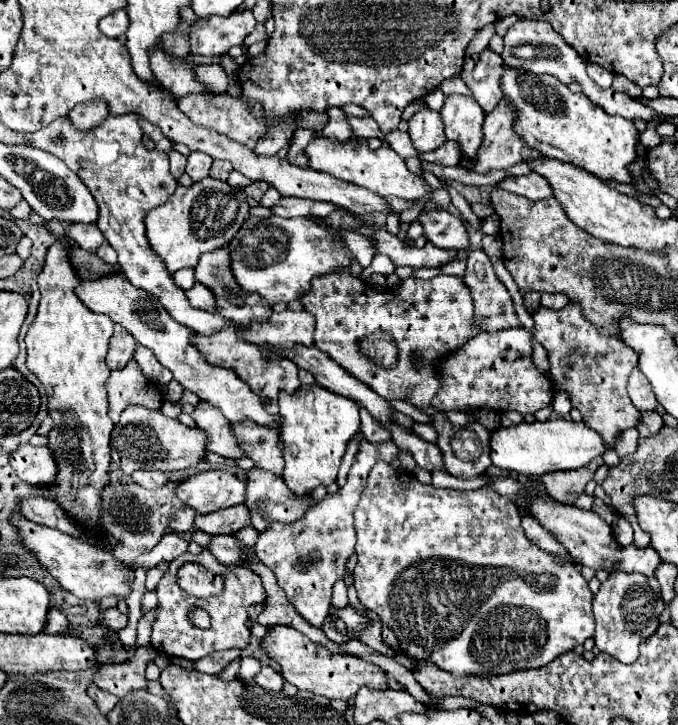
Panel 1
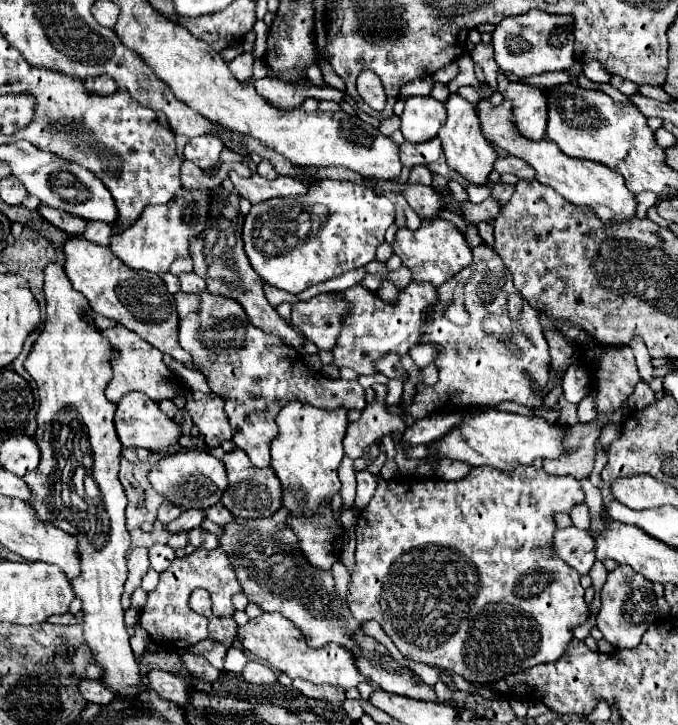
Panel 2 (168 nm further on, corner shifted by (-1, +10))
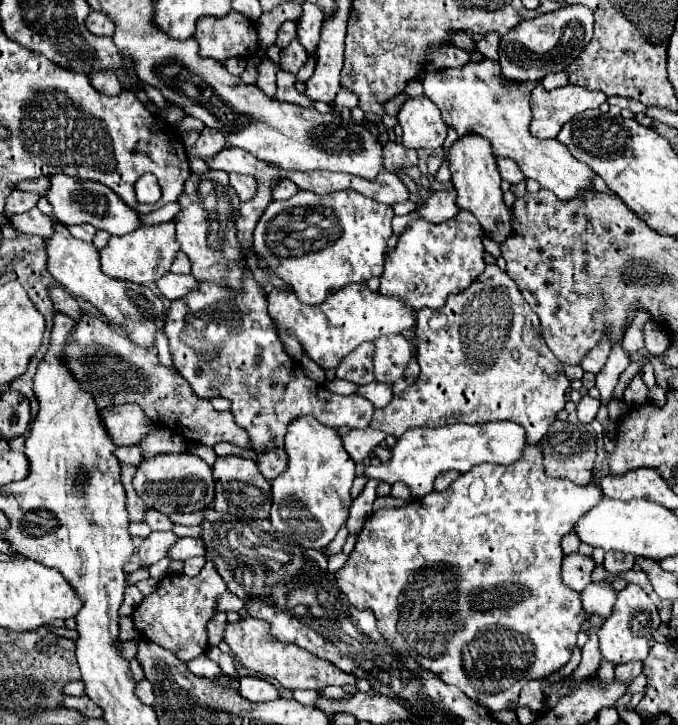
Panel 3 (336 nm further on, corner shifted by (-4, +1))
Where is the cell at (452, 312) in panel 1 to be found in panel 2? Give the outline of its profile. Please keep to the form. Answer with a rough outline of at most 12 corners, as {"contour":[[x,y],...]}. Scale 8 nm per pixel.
{"contour":[[411,282],[395,306],[361,284],[333,362],[371,374],[375,360],[419,344],[437,288]]}

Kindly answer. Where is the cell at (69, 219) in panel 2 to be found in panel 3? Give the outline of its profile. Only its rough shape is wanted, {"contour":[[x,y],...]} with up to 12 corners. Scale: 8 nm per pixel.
{"contour":[[36,207],[24,215],[12,215],[18,233],[54,235],[56,221]]}

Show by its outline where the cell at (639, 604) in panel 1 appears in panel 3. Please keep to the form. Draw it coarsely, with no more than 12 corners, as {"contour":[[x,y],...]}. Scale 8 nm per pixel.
{"contour":[[638,585],[618,591],[598,629],[614,665],[646,659],[660,625]]}

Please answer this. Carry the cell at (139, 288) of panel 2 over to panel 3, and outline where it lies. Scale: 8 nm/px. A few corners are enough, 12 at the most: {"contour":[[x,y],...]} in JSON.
{"contour":[[56,223],[48,271],[138,347],[166,325],[152,285],[112,279],[100,251]]}

